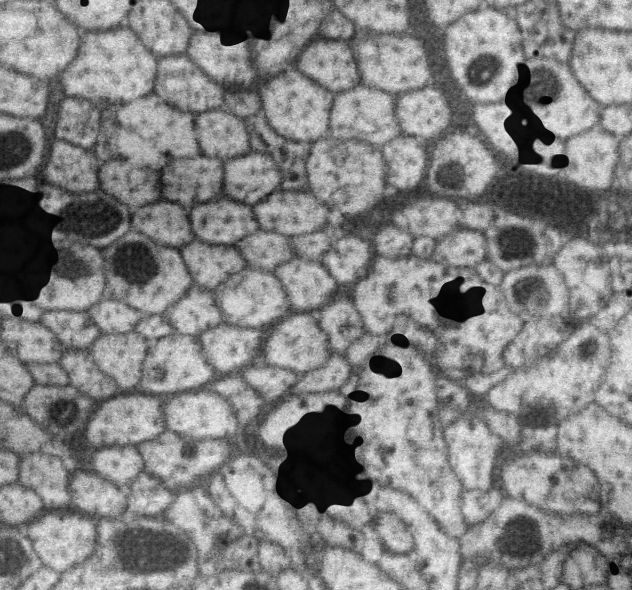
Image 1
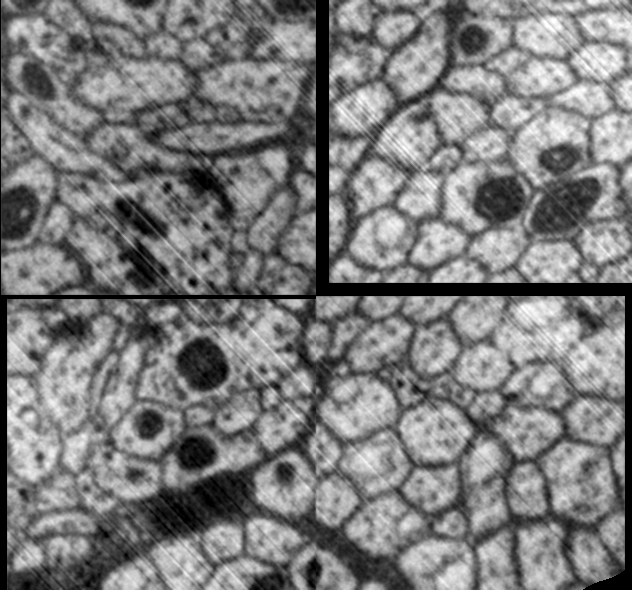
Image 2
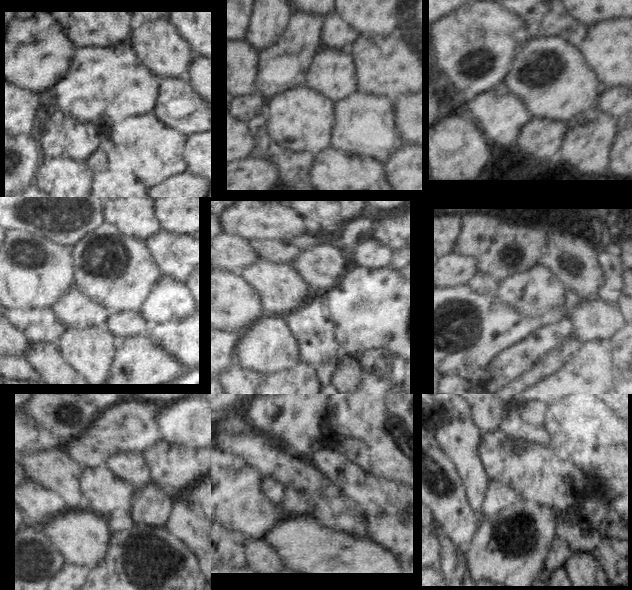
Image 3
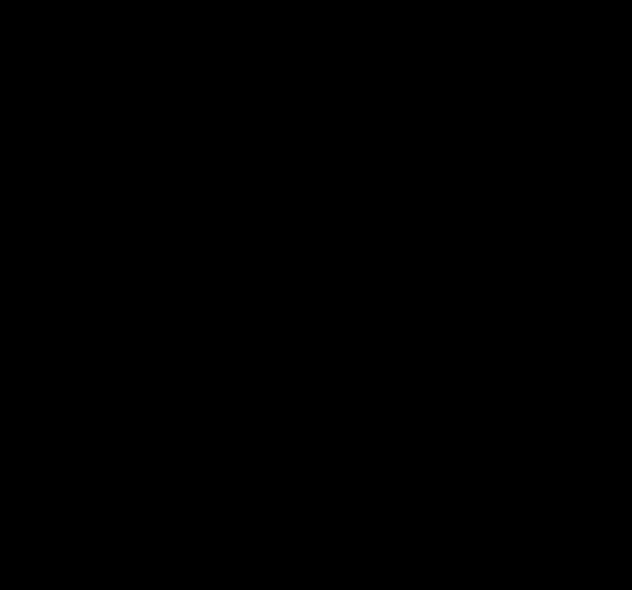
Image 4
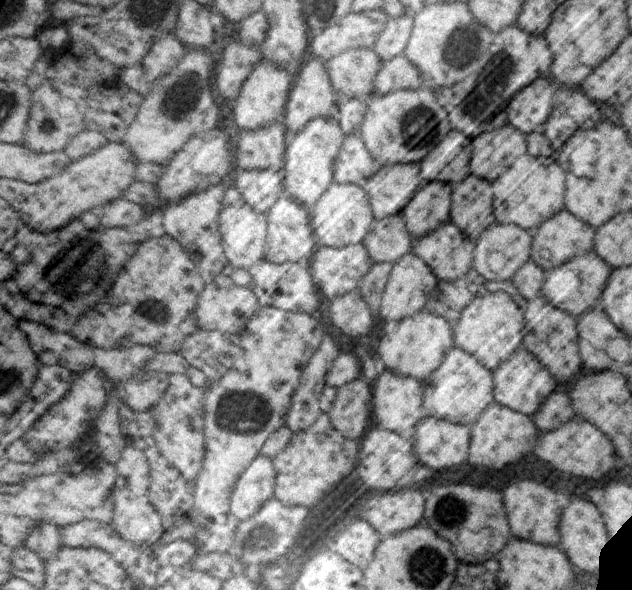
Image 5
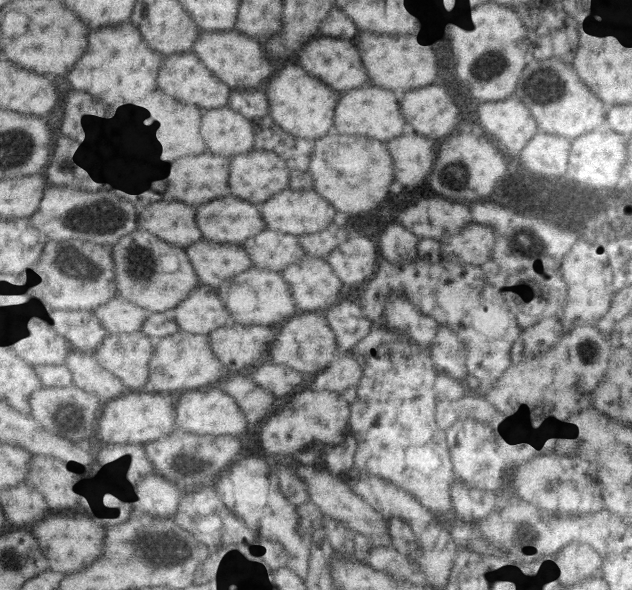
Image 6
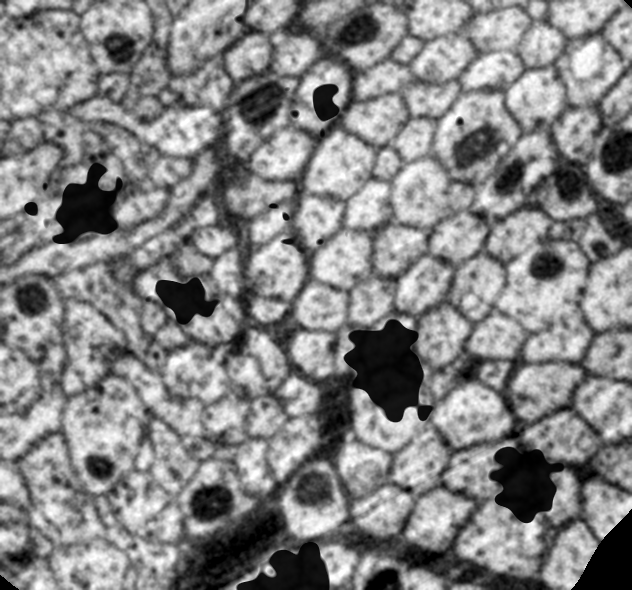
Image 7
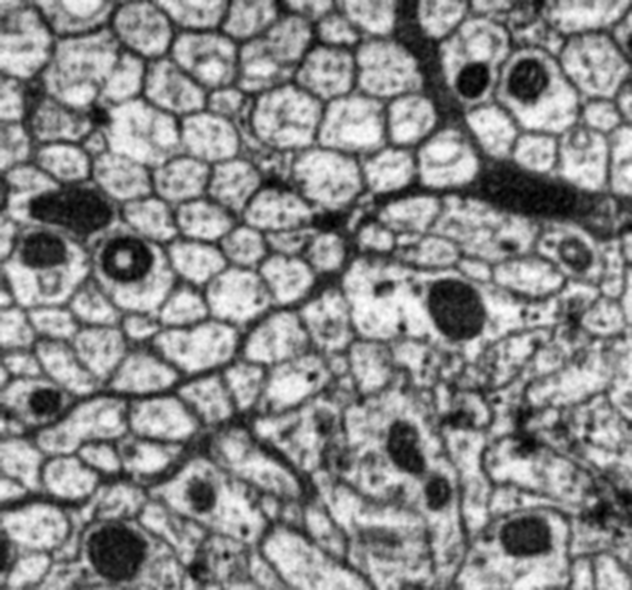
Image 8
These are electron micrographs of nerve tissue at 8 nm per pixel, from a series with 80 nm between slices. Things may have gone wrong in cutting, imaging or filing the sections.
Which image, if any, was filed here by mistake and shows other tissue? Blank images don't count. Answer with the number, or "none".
none

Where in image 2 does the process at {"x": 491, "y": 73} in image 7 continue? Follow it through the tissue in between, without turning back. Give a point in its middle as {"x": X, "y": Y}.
{"x": 590, "y": 99}

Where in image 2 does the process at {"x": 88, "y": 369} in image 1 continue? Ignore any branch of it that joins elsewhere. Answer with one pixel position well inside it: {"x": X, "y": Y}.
{"x": 475, "y": 80}

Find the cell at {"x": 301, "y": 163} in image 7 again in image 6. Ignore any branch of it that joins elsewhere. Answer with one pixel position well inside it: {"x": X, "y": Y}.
{"x": 211, "y": 413}

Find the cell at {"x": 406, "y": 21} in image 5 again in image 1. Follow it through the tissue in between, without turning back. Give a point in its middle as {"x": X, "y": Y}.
{"x": 74, "y": 329}

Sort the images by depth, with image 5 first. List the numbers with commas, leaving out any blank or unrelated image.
5, 8, 3, 2, 1, 6, 7

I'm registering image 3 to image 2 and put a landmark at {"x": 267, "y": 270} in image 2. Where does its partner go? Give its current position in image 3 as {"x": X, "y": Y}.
{"x": 324, "y": 350}

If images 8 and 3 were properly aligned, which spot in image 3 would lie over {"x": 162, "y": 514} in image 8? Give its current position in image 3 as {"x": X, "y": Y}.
{"x": 182, "y": 525}

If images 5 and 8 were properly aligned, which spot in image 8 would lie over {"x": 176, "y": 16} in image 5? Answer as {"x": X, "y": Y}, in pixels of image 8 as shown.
{"x": 112, "y": 528}

